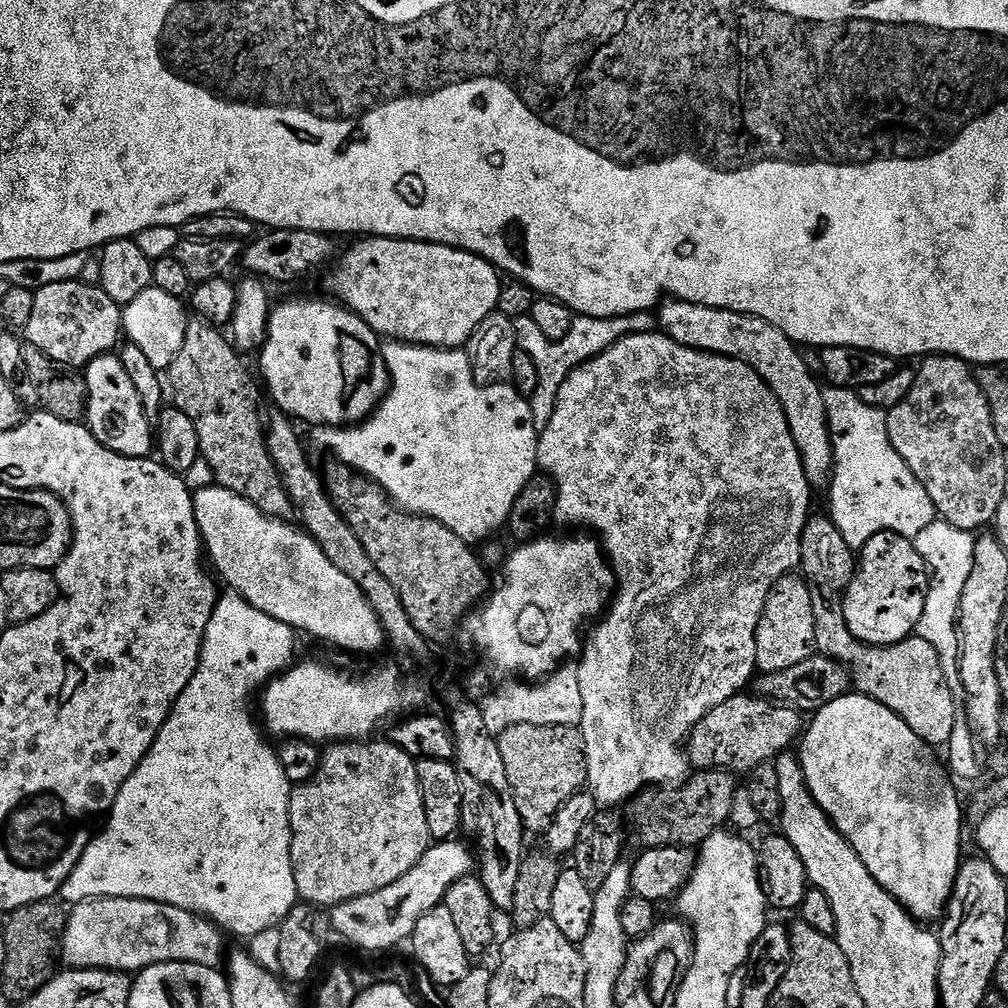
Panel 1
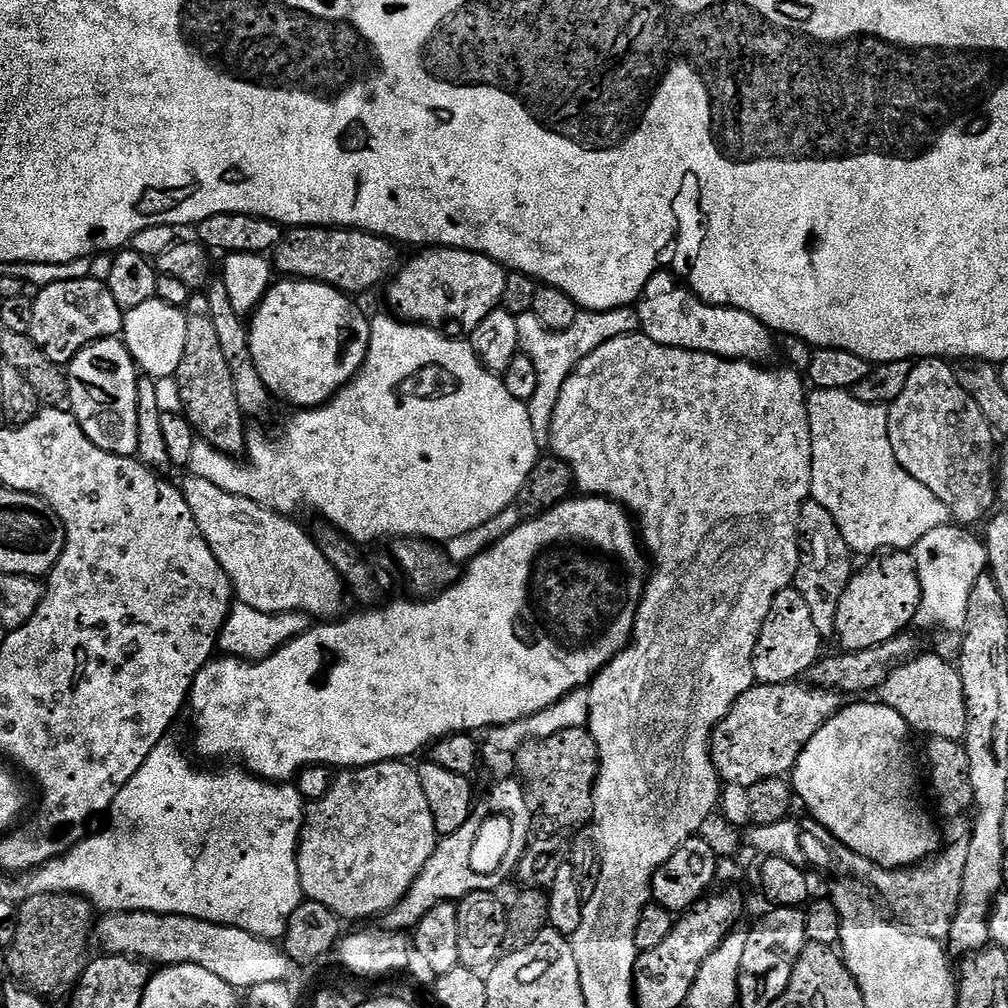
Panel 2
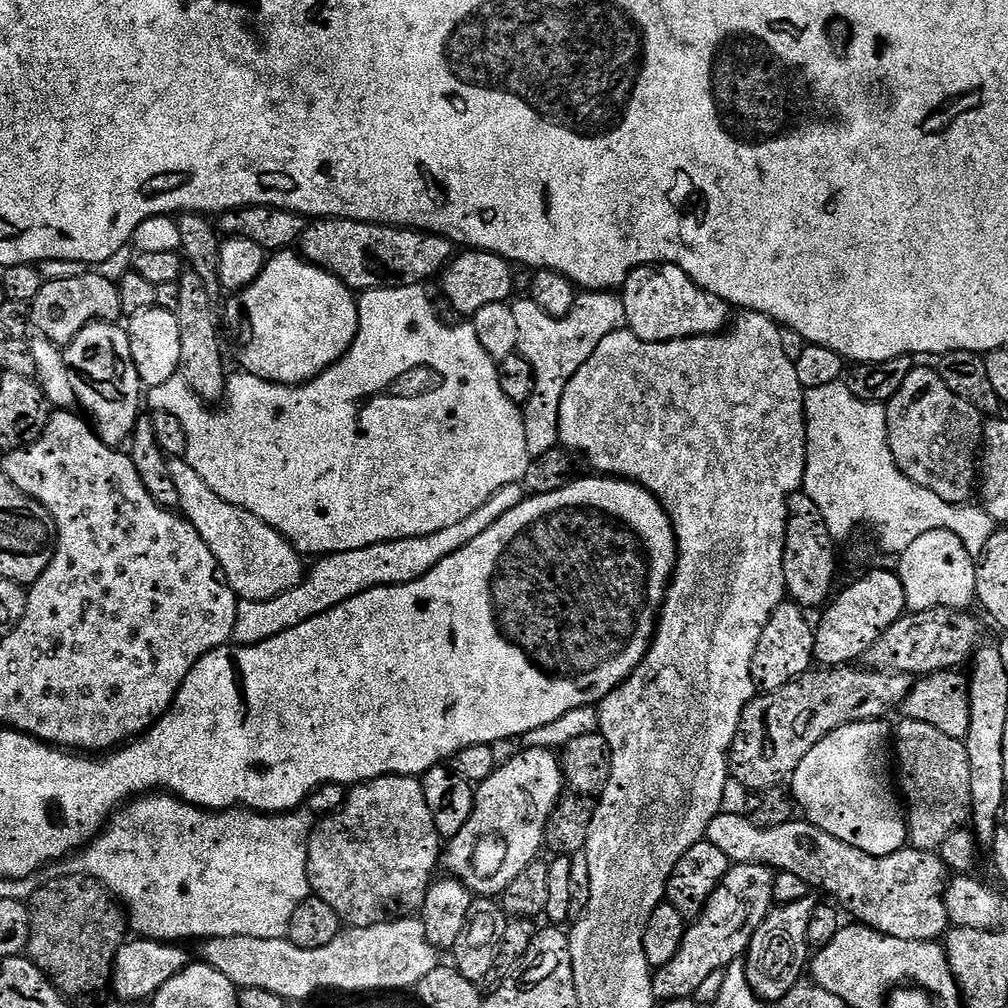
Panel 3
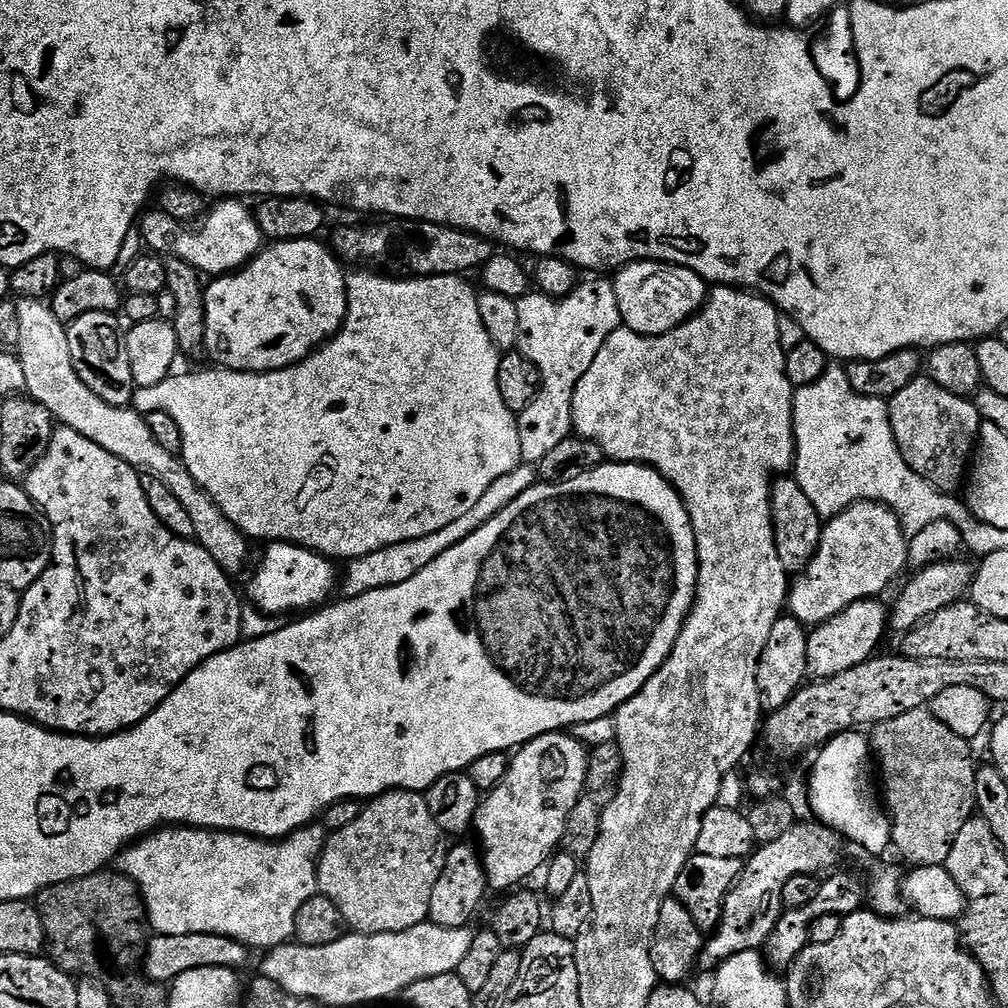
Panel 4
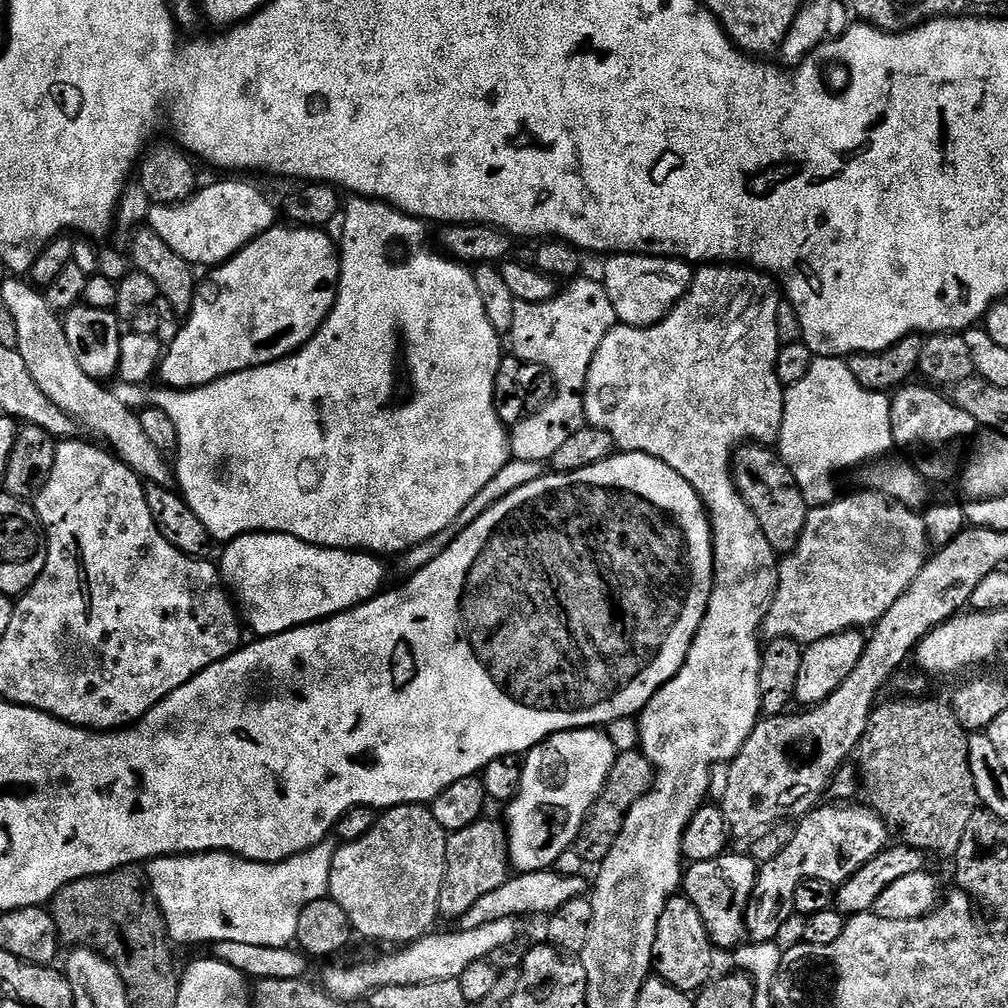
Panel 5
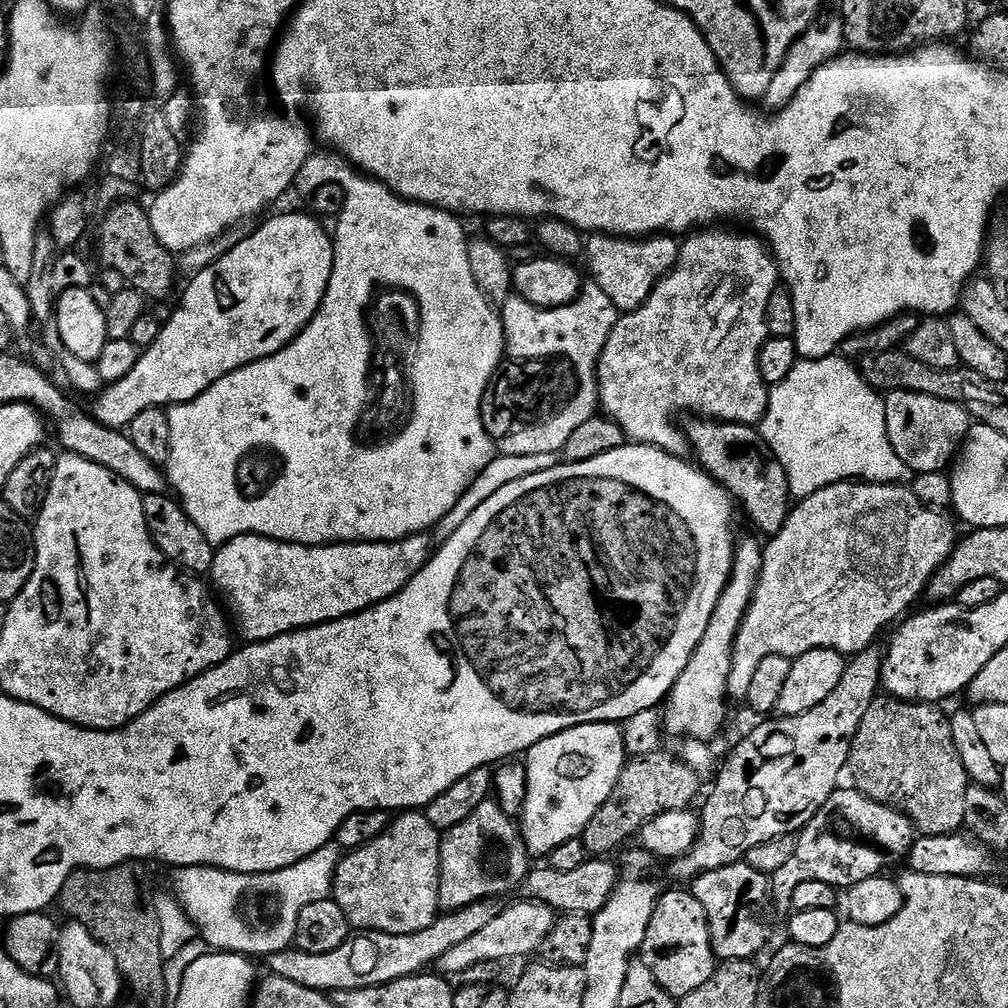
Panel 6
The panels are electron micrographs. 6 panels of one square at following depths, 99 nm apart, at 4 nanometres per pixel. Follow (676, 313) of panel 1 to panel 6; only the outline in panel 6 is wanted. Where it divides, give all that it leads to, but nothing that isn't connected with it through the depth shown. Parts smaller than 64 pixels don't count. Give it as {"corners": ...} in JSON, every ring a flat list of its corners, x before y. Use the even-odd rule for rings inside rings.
{"corners":[[592,234,586,240,586,259,591,283,602,286,620,313,643,306,661,279,671,272,680,257,680,244,667,234,647,238,621,238]]}

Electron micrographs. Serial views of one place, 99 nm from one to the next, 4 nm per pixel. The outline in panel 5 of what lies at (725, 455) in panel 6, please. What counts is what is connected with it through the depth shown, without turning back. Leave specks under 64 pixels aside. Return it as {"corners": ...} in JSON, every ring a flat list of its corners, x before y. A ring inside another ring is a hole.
{"corners":[[742,444,732,454,732,481,740,491,740,497,750,506,754,518,758,518,758,526,762,526,762,534,766,534,766,542,777,554,787,554,798,542,804,529,810,505,804,501,798,482,794,482,794,474,780,459,779,451,763,444]]}

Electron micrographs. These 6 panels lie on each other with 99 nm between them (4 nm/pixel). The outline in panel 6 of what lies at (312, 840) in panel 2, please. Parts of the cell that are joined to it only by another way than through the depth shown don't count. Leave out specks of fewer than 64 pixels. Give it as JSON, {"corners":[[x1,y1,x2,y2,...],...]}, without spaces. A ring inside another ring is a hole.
{"corners":[[404,810,384,833,341,859,331,899,342,906,349,925,362,932,414,934,436,921,440,907,442,833,420,810]]}

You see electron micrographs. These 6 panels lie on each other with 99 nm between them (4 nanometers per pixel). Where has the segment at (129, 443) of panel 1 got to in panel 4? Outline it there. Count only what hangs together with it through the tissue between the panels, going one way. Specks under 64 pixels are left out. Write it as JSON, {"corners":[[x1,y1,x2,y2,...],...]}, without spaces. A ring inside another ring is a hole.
{"corners":[[90,312,67,325,70,342,70,358,74,362,74,370,78,370,78,378,102,398,102,402,110,402,110,406,129,407,137,387,134,382,134,370,130,370,130,350,126,350,124,341,126,332,120,329,119,315,111,312]]}

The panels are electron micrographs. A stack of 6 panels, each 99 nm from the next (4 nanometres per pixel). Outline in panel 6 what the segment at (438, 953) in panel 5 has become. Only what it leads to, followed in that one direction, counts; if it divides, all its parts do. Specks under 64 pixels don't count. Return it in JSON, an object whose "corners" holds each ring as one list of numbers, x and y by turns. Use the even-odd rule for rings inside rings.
{"corners":[[525,899,524,904,512,904,505,907,480,933,474,934,461,945,454,946,453,950,437,960,437,969,446,976,463,975,474,964,488,961,510,962,512,958,520,958,539,951,542,942,556,924,558,916,551,908,544,904,537,904,535,900]]}

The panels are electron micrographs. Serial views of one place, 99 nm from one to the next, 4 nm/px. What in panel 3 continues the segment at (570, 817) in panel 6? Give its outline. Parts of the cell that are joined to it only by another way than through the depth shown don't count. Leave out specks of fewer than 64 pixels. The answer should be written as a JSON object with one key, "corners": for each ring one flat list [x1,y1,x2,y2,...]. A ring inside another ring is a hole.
{"corners":[[524,748,517,756,501,763,475,789,476,801,470,814,470,822,458,830,456,836,447,841,442,852,443,867,448,867,447,875,463,882,469,892,480,898,496,898,530,866,530,862,541,855,540,847,546,844,548,820,552,817,564,795,564,769,560,766,560,756,555,751,546,748]]}

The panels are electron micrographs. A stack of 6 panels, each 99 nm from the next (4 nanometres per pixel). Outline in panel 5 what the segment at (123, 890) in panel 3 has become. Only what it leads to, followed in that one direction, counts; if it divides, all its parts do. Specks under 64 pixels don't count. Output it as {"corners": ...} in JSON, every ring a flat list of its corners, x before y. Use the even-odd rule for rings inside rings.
{"corners":[[329,838,310,850,299,852,280,863,260,863,242,859,232,852,201,852,190,856,162,856,149,861,146,875,159,908,163,912,169,941,178,944,213,944,222,941,252,946,289,947,296,939,298,914,304,905,328,896,330,862,338,844]]}

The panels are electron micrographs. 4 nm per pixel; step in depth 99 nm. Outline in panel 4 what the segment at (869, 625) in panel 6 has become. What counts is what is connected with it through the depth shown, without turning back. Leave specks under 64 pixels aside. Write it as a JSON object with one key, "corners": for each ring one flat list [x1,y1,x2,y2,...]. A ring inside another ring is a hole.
{"corners":[[873,500,852,504,845,512,838,513,825,523,814,558,807,568,791,581,787,611,799,624,815,626,825,624,830,618,842,614,842,610,854,606,854,602,883,597,883,592,903,574,904,568,909,567,908,542,909,537,905,536,898,518,886,505,876,504]]}

